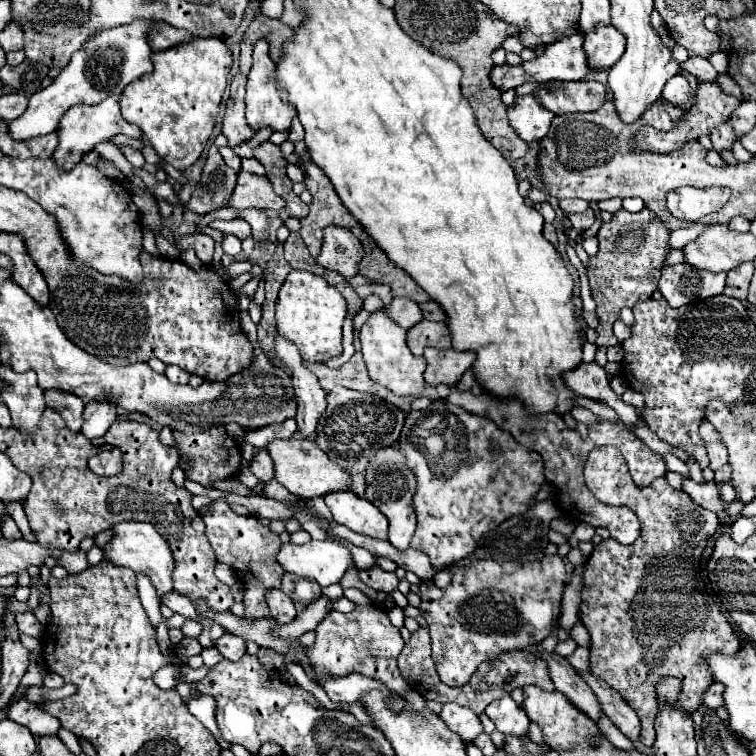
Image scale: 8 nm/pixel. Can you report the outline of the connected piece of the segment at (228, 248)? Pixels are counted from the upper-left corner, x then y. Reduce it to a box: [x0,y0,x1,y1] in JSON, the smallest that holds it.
[222,234,241,256]

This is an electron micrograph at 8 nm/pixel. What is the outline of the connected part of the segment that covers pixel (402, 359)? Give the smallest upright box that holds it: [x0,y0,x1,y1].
[361,310,425,396]

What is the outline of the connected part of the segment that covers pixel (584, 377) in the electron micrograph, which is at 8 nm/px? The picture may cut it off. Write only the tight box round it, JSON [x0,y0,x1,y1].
[563,362,641,430]

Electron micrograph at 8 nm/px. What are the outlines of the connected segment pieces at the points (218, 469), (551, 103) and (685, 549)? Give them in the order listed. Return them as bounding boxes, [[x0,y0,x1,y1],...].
[[173,426,241,488],[531,82,605,116],[579,446,739,748]]

